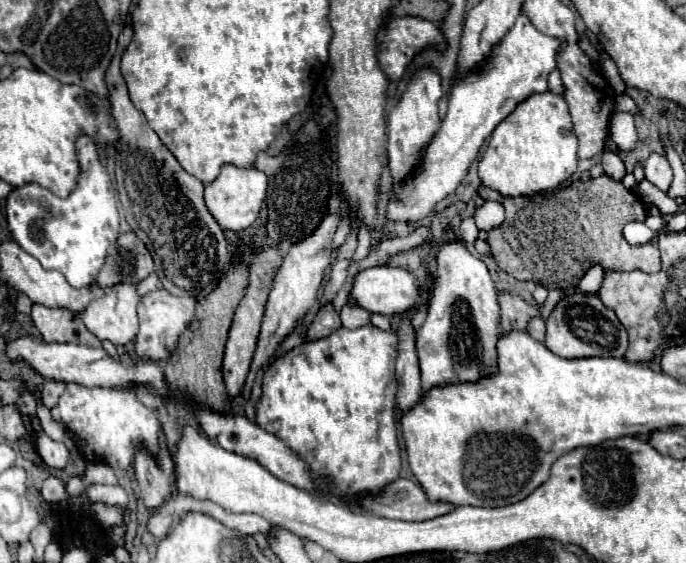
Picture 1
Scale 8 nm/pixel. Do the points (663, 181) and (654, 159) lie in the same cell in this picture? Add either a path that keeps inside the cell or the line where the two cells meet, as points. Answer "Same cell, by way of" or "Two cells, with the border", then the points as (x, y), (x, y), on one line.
Same cell, by way of (652, 176)

